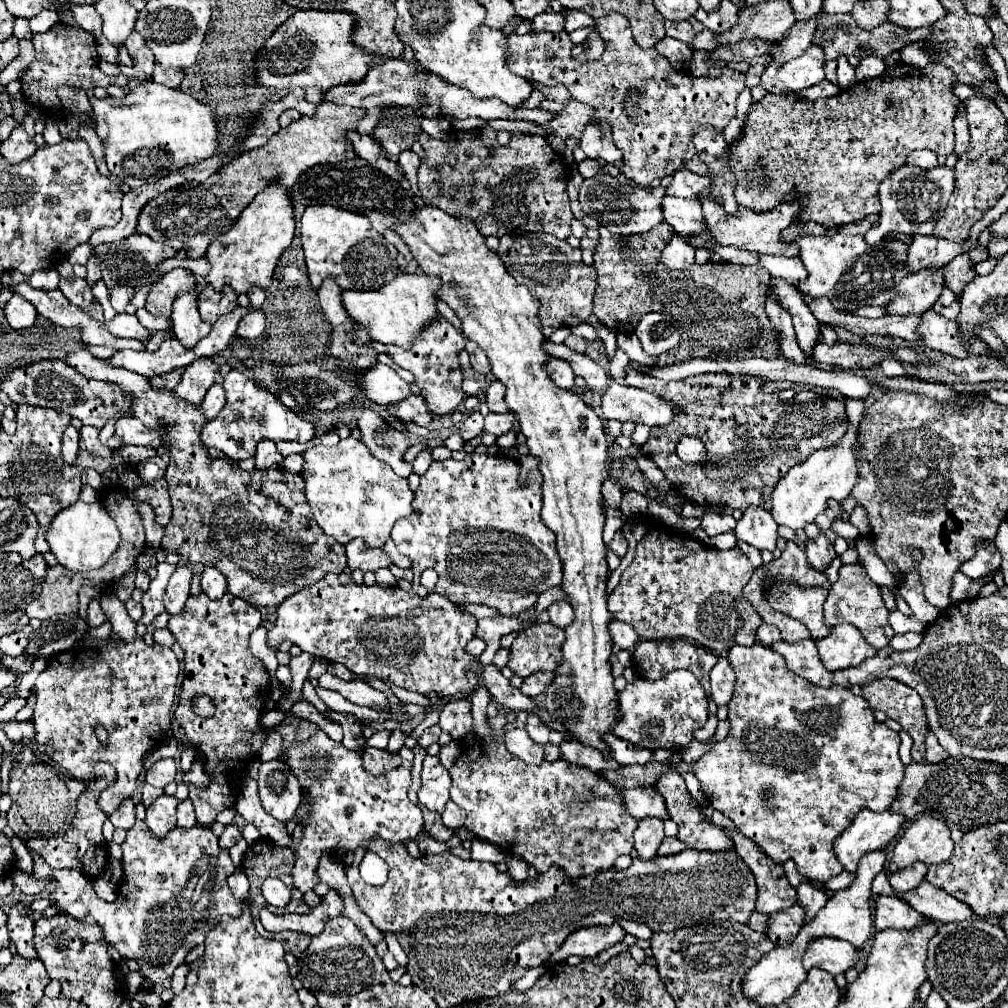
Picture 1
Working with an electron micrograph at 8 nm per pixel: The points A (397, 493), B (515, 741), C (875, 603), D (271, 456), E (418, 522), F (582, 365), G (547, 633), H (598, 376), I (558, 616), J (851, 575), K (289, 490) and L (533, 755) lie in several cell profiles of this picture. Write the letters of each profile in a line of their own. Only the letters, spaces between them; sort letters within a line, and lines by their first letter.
A
B L
C J
D
E
F H
G
I
K

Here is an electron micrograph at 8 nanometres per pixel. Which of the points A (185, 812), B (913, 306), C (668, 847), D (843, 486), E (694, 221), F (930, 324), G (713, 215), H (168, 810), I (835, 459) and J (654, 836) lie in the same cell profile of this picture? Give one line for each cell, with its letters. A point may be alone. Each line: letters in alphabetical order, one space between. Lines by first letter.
A
B
C
D I
E
F
G
H
J

